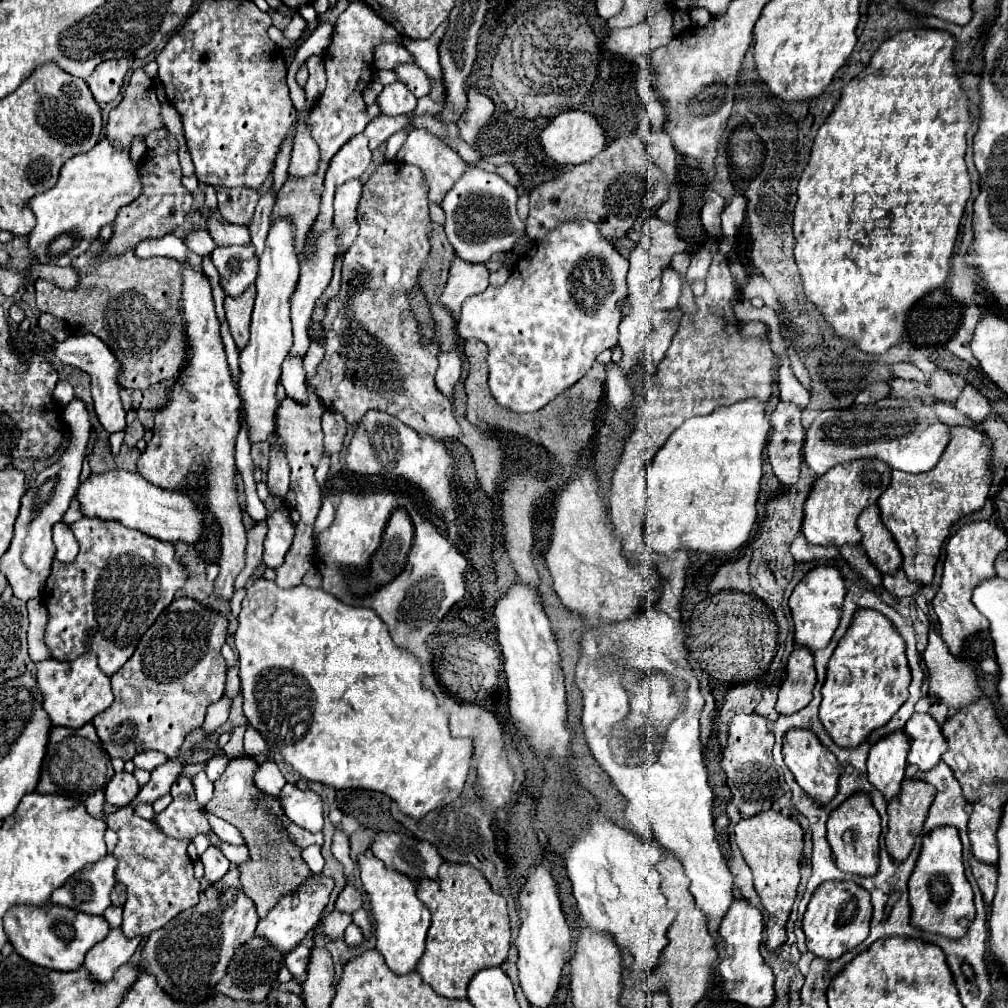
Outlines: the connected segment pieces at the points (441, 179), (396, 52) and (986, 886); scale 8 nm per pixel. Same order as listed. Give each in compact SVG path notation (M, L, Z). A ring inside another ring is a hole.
M411 130L409 132L407 140L403 142L401 150L397 152L397 162L413 164L413 166L419 166L423 170L425 184L429 188L429 200L435 204L441 204L447 190L459 180L459 176L467 168L467 163L463 162L451 148L447 148L443 140L439 140L437 136L431 136L427 130Z
M393 42L381 44L375 52L375 68L377 70L395 70L399 64L411 64L415 58L407 52L407 48L401 48Z
M971 860L971 868L973 868L975 880L983 892L985 904L991 904L995 898L995 888L997 888L997 868L977 862L977 860Z

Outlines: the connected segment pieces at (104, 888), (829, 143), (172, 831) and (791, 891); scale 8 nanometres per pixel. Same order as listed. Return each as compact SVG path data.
M107 854L97 864L81 868L77 876L69 876L69 880L57 888L57 892L53 892L51 902L87 914L103 914L103 910L111 906L109 894L117 884L115 868L115 856Z
M903 30L883 42L867 68L855 76L843 90L841 98L835 104L833 112L825 120L825 124L819 128L819 134L815 138L811 160L801 176L799 188L797 188L797 206L795 206L795 262L801 270L803 286L807 298L817 304L825 316L825 320L833 326L833 330L843 338L853 338L859 342L859 348L867 354L883 354L887 352L903 334L905 334L905 318L911 306L925 296L927 292L933 292L935 288L943 286L947 280L947 274L951 270L951 256L955 248L955 238L959 234L961 216L965 212L965 204L971 196L971 180L965 166L965 136L971 126L969 116L969 98L963 86L957 80L957 62L955 62L955 36L945 30Z
M189 796L173 798L167 810L155 814L155 820L161 830L171 838L193 842L197 834L207 834L211 846L217 846L217 834L211 830L203 806Z
M767 810L741 820L735 826L735 840L753 872L755 892L761 898L761 904L765 906L765 910L769 912L769 920L765 926L765 932L767 932L765 946L769 952L777 952L787 940L785 924L791 914L791 906L795 902L797 886L801 880L799 860L803 854L803 830L795 820L775 810Z

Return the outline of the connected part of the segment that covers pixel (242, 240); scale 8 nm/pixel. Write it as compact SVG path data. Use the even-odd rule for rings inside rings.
M213 214L207 216L207 232L213 238L213 242L219 244L219 246L247 244L251 240L247 226L239 226L239 224L235 226L235 224L229 224L229 222L221 222Z

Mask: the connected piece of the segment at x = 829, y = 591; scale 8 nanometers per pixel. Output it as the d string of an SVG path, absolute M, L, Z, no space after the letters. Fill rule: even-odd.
M831 564L815 566L805 574L805 578L795 586L793 594L789 596L789 608L795 624L795 642L809 650L825 648L839 624L841 606L845 598L845 580L841 572Z

